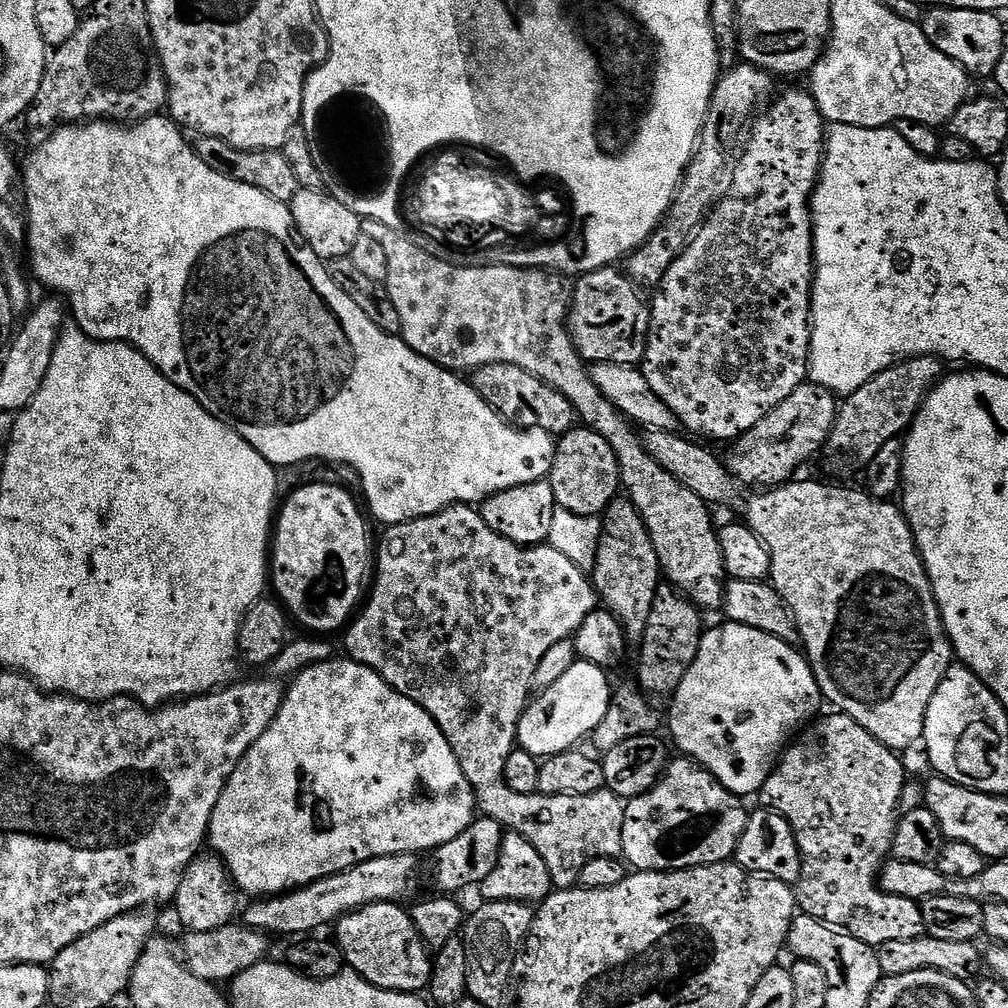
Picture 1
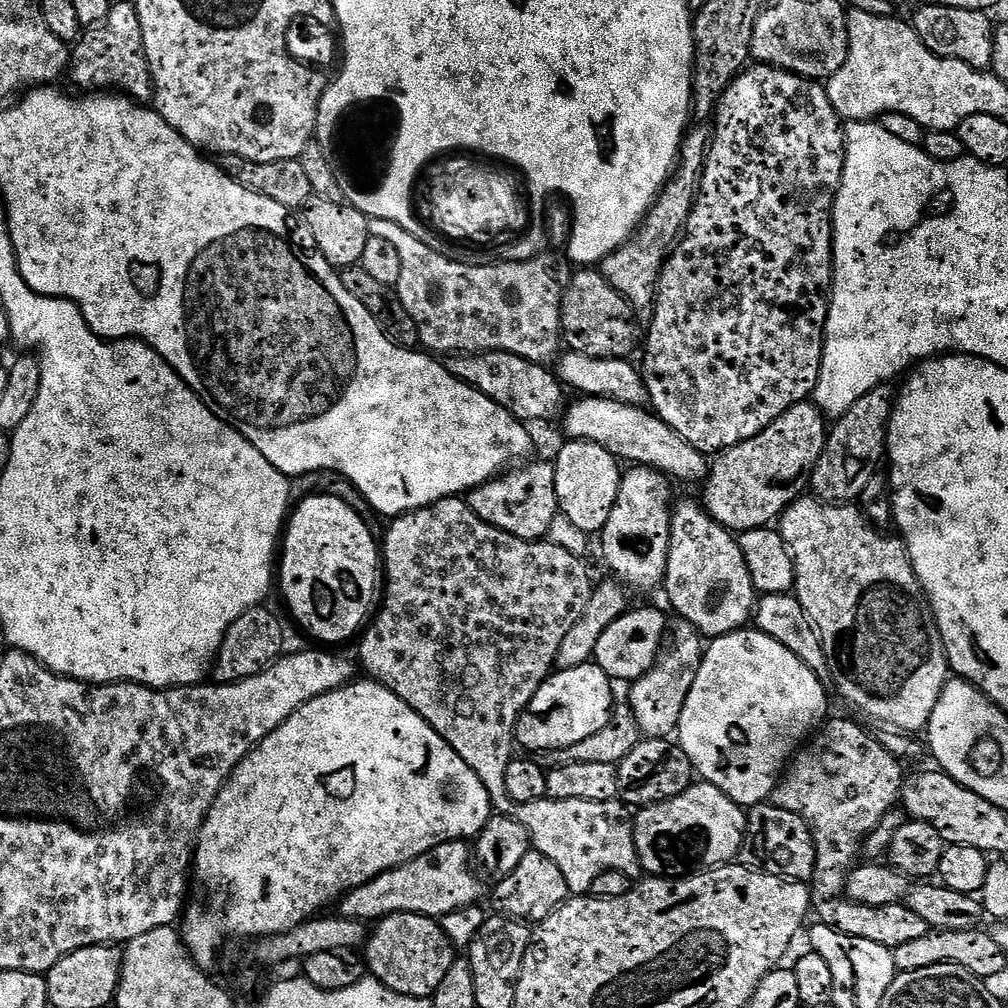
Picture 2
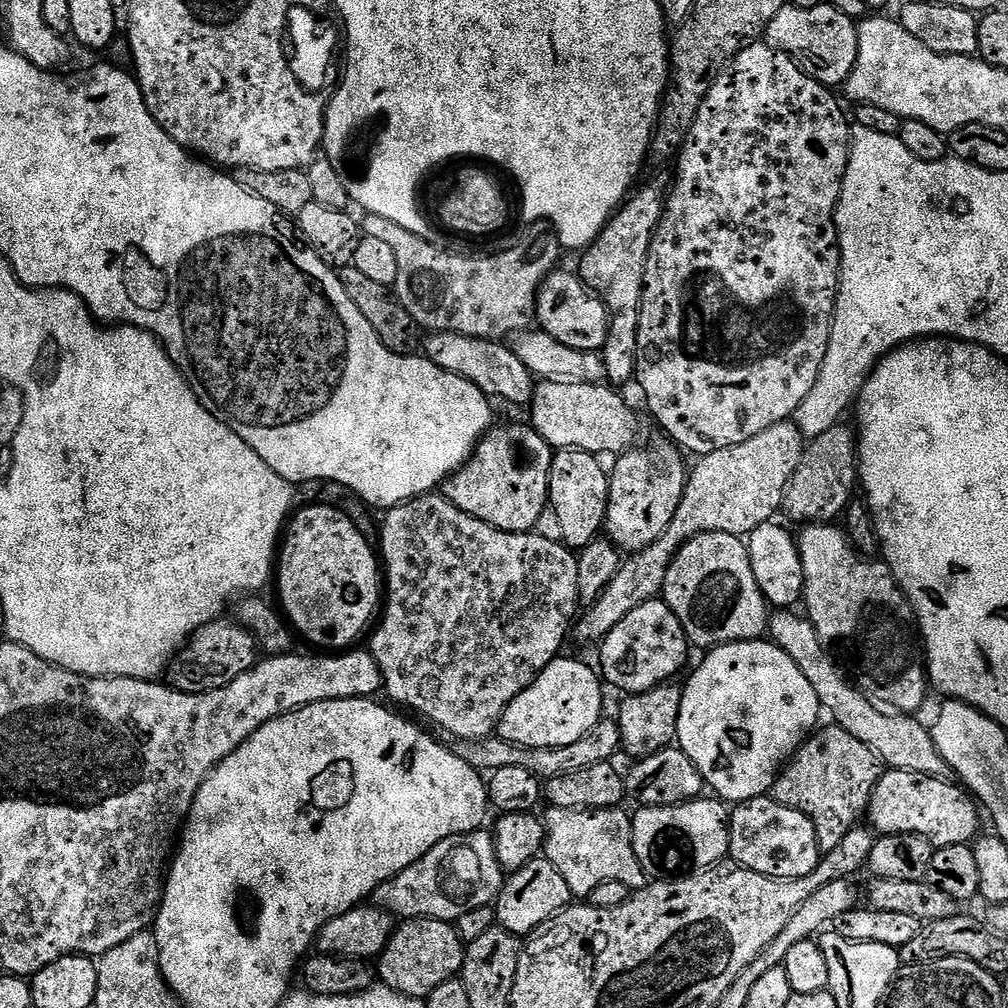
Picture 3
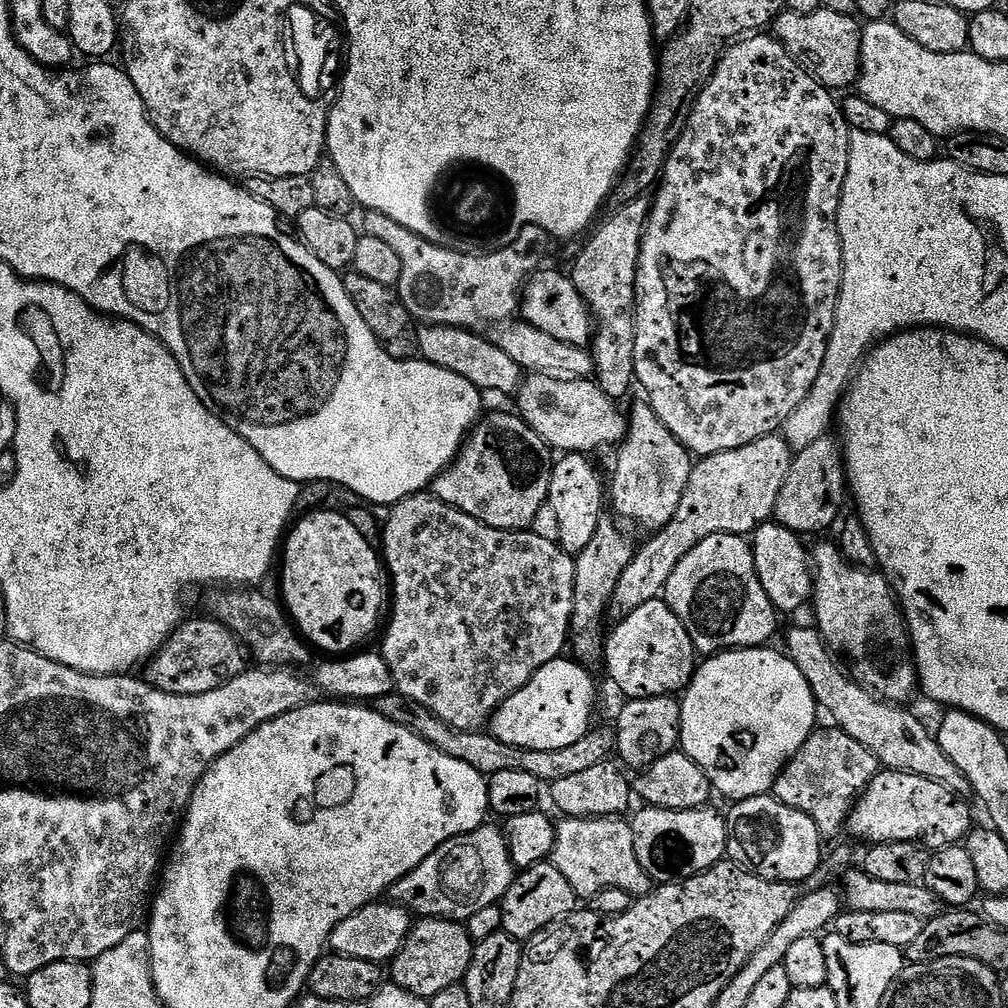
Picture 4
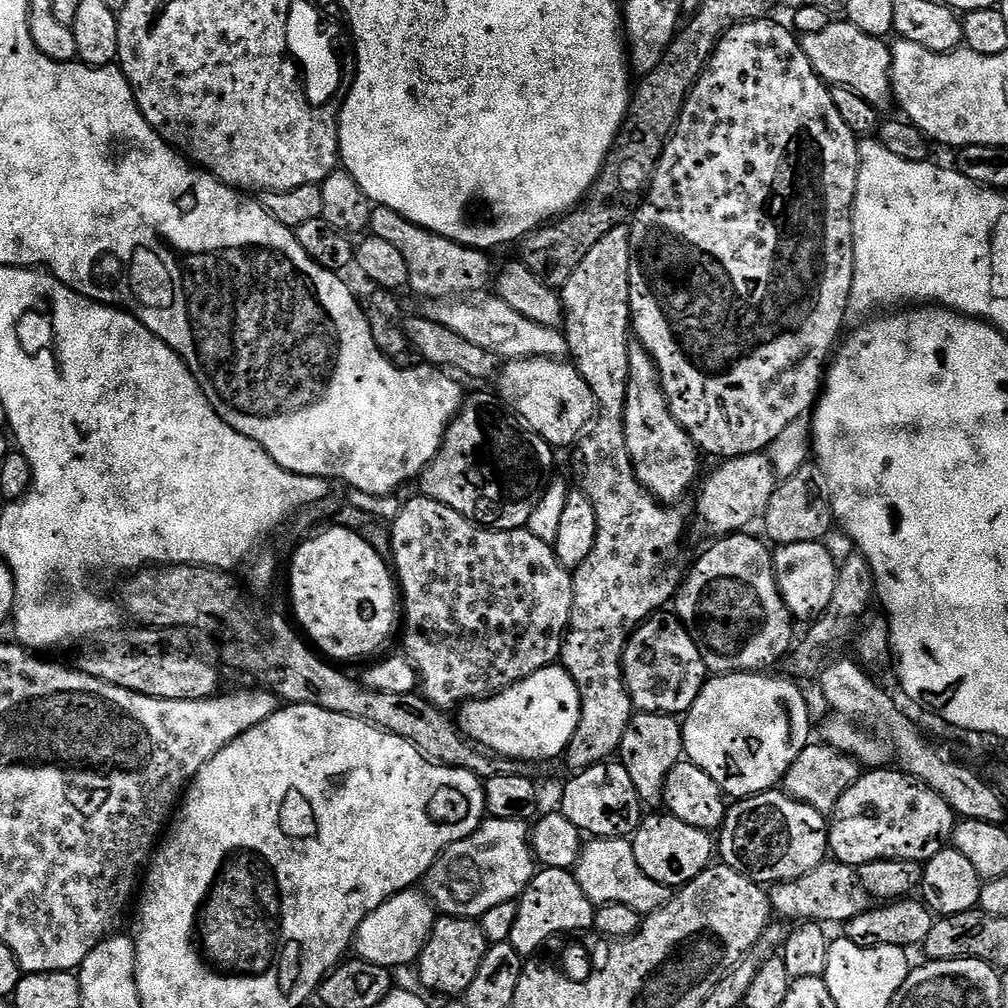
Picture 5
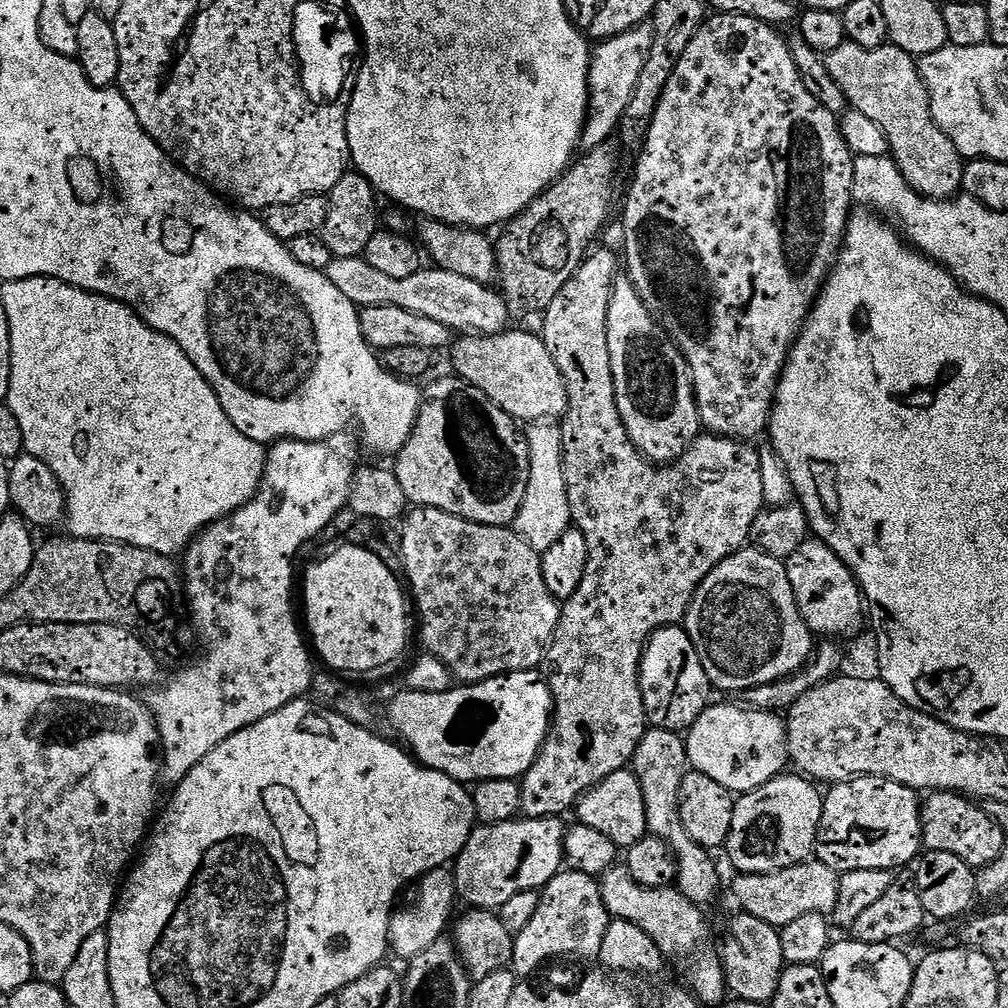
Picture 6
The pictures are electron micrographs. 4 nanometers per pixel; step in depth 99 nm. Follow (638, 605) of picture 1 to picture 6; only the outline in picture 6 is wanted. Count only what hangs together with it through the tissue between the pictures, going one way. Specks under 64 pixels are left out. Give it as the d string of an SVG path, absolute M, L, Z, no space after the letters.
M627 278L617 279L616 289L612 292L608 341L610 342L610 368L614 374L618 414L626 426L628 436L639 452L647 456L653 464L667 466L673 463L702 432L700 411L696 405L696 392L692 389L692 373L672 337L657 323L653 313L637 294L632 281Z

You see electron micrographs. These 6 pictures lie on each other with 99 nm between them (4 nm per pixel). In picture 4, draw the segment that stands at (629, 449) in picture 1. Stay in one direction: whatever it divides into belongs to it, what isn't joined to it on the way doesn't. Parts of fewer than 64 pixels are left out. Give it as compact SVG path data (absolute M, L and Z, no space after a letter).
M723 532L698 542L698 546L674 566L674 574L670 574L666 582L662 599L686 626L697 653L758 648L767 645L776 632L778 613L756 571L753 545L746 541L744 536Z

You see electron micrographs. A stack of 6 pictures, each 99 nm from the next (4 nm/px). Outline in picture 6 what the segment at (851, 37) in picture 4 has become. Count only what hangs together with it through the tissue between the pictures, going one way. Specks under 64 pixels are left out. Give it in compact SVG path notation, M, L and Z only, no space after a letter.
M845 42L827 53L826 59L830 74L842 86L849 105L882 126L891 159L900 167L908 185L929 200L946 200L957 195L964 183L966 161L934 122L928 87L920 77L917 61L891 42L874 50Z

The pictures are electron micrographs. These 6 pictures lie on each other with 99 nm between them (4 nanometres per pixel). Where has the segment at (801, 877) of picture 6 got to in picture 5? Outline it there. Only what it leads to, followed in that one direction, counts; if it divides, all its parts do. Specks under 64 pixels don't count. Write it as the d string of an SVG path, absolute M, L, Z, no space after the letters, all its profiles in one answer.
M835 858L825 859L810 874L797 880L785 880L770 888L770 903L777 917L785 916L791 922L823 922L825 925L843 925L869 907L870 894L858 882L858 872L851 864L841 864Z

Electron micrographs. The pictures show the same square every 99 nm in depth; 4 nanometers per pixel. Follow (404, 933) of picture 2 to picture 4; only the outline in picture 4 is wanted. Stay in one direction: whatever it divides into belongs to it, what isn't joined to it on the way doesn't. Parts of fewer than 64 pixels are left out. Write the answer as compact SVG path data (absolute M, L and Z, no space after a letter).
M420 918L413 923L404 945L391 961L394 983L412 996L431 998L442 990L457 987L463 981L472 961L474 941L467 927L455 920Z

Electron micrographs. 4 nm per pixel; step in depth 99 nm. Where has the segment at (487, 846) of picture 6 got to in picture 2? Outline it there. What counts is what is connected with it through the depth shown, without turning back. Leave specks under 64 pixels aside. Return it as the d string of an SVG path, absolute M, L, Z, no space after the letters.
M464 842L438 844L418 858L407 860L388 872L378 874L368 884L351 889L339 901L339 915L346 920L361 922L382 920L395 912L413 912L443 918L454 910L477 903L481 899L480 884L476 881L477 873L470 863L469 845L468 848L466 845Z

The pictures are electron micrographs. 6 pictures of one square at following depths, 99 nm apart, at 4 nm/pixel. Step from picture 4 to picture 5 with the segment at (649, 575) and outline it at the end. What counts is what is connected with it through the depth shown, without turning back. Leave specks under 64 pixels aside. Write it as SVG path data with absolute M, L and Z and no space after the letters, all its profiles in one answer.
M767 455L734 456L723 461L724 464L704 486L700 496L700 512L708 524L713 524L720 534L736 534L751 520L759 521L774 494L776 484L764 480L764 468L769 467Z

